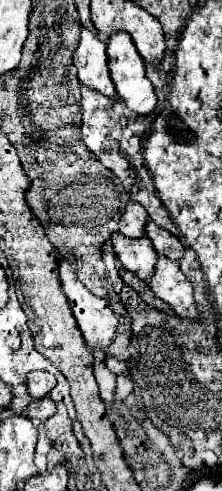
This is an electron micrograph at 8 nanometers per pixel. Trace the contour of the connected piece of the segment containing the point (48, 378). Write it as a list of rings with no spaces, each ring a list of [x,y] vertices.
[[[31,371],[27,377],[27,389],[33,399],[45,397],[55,387],[55,377],[47,371]]]

